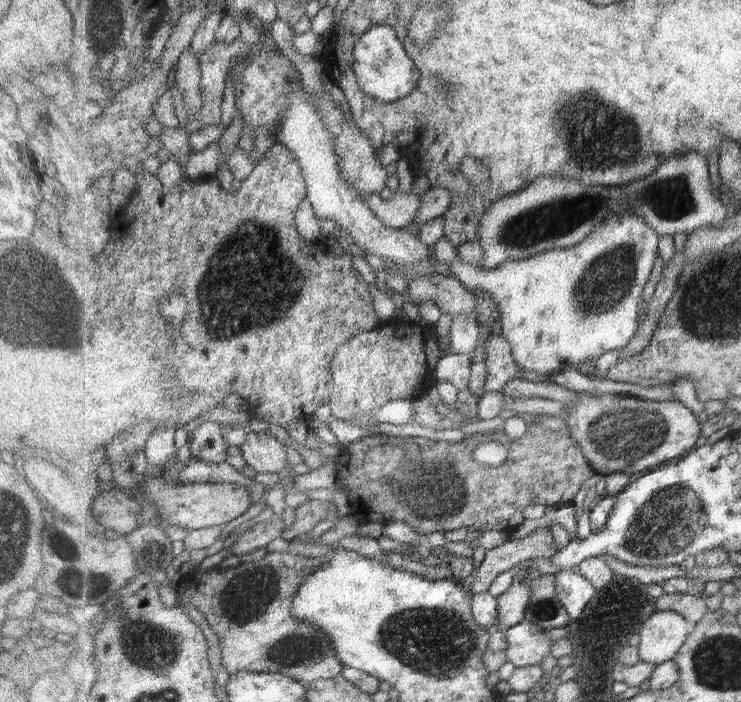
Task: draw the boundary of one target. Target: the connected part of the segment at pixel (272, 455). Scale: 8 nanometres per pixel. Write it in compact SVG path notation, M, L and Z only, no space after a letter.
M249 432L245 444L240 446L245 460L256 472L280 473L289 465L289 456L285 452L286 444L281 444L269 432Z

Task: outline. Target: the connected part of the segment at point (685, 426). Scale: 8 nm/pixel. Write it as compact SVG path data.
M586 393L575 402L567 402L565 422L583 447L585 456L597 472L606 476L614 472L635 474L657 470L657 464L683 457L693 451L701 422L697 414L681 401L655 401L625 394L596 395Z

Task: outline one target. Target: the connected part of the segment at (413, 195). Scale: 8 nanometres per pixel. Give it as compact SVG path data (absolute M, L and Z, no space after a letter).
M412 189L407 192L392 192L388 199L381 198L379 193L370 194L365 198L366 203L374 209L374 213L385 225L408 230L412 220L421 208L421 197Z

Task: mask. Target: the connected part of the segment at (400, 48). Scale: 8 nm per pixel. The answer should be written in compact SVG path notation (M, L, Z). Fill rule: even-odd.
M375 25L359 39L354 48L354 72L360 87L373 98L395 102L411 94L418 85L421 73L408 50L401 43L398 32L389 25Z

